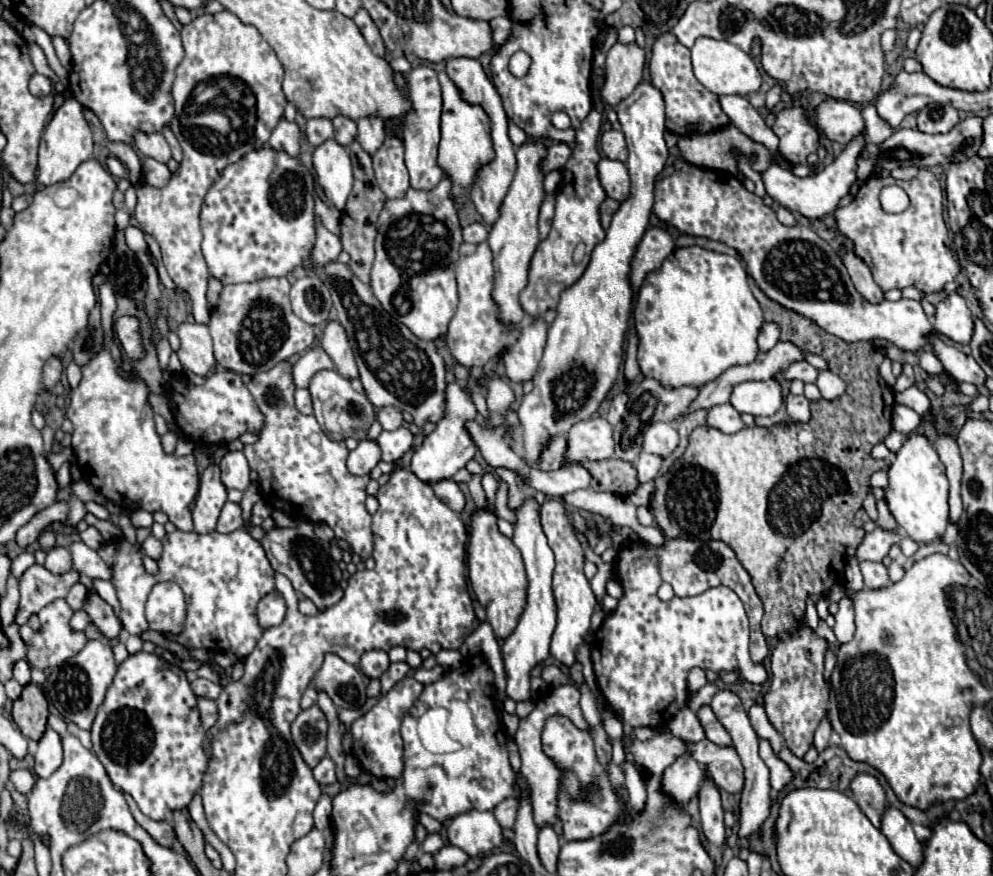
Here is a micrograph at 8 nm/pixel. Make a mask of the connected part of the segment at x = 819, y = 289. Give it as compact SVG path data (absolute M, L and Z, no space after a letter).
M677 160L675 172L655 182L653 212L679 232L719 240L735 248L743 256L747 272L771 300L813 318L823 330L845 342L883 338L905 352L921 352L929 338L937 336L917 300L867 302L855 290L841 256L821 236L809 226L783 226L775 210L749 192L735 174L701 170Z

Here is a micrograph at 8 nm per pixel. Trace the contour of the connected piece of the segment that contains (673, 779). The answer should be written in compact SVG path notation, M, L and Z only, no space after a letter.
M679 758L661 776L661 790L671 796L673 802L685 806L693 796L697 796L703 782L701 766L693 758Z

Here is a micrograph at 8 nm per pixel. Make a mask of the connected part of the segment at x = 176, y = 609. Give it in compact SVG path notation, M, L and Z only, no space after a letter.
M159 582L147 600L149 630L179 634L185 624L185 598L175 582Z

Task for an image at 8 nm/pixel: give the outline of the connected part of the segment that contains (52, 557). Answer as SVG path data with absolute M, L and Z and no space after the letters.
M55 546L47 552L47 560L45 560L45 568L51 570L53 574L63 574L63 572L69 572L73 566L71 566L71 552L67 548L61 548L61 546Z

